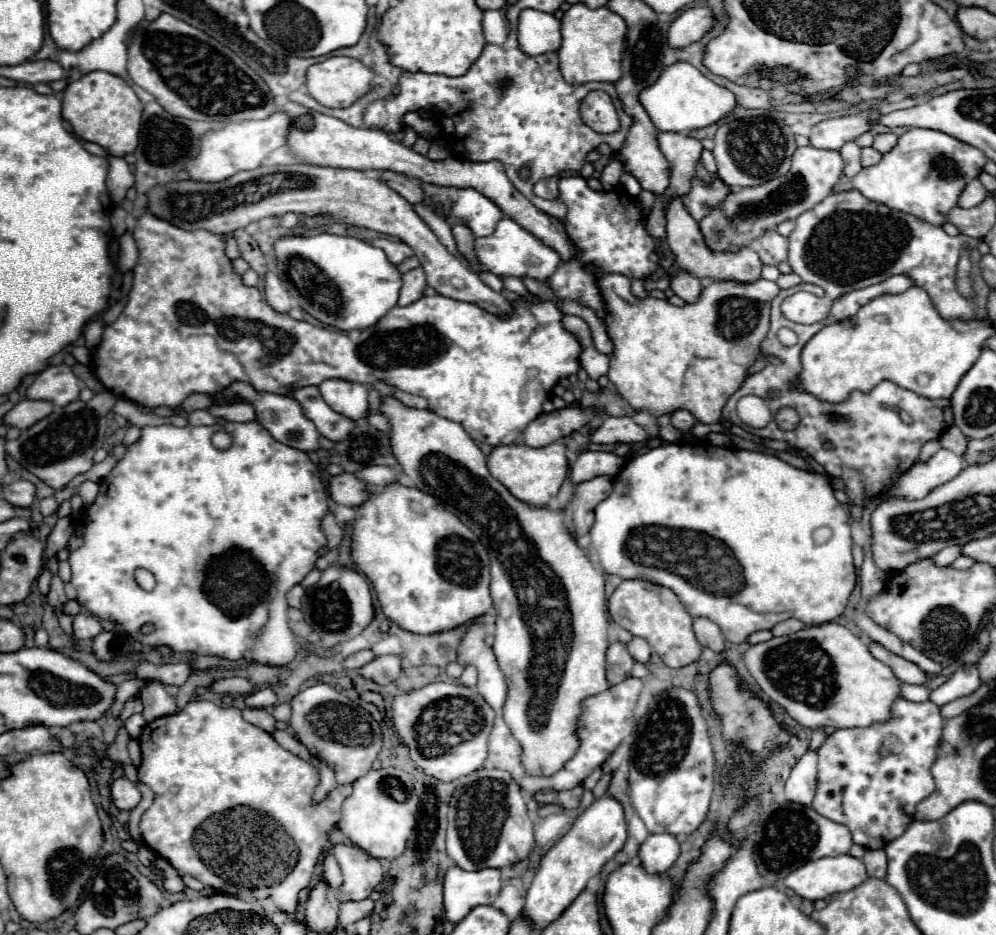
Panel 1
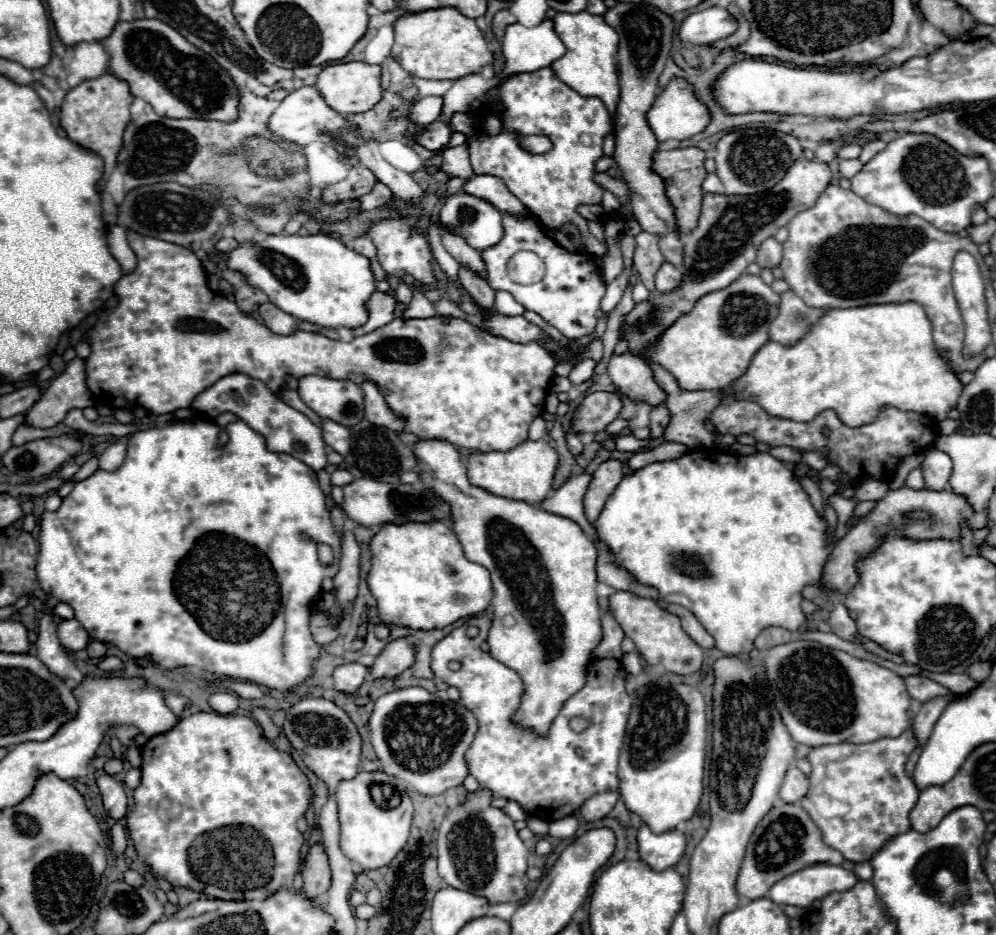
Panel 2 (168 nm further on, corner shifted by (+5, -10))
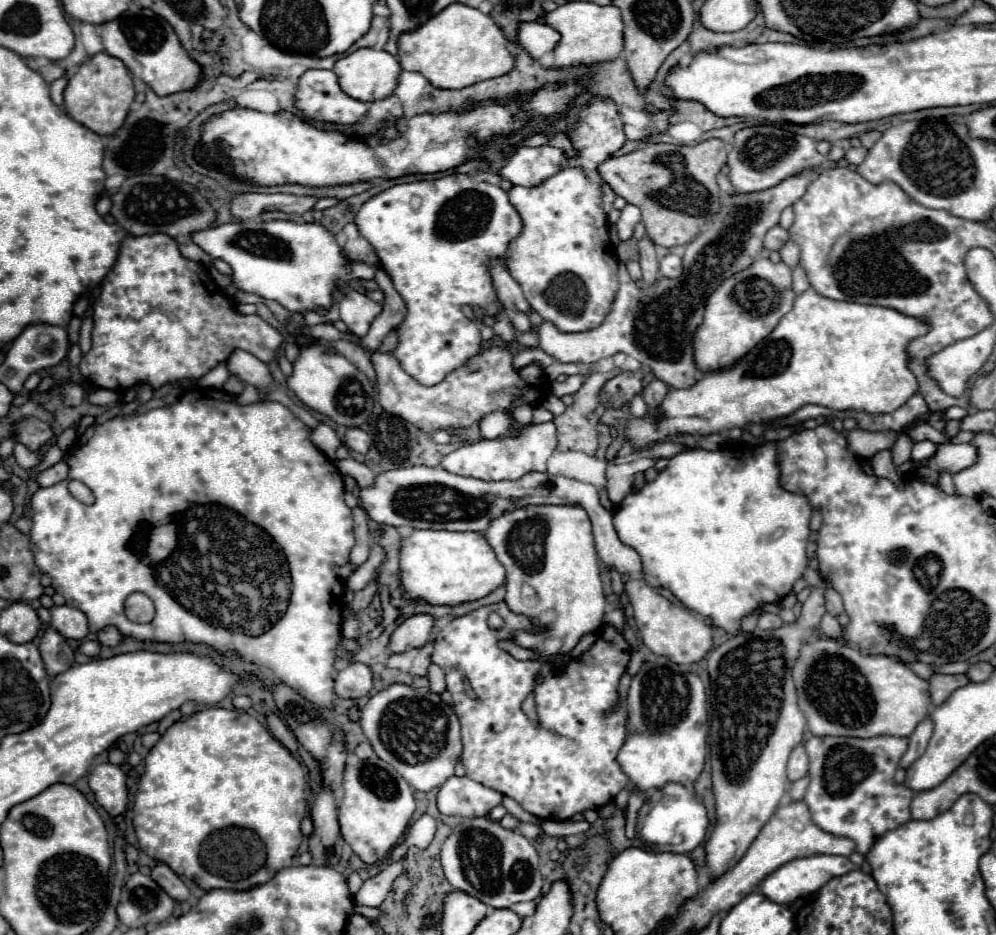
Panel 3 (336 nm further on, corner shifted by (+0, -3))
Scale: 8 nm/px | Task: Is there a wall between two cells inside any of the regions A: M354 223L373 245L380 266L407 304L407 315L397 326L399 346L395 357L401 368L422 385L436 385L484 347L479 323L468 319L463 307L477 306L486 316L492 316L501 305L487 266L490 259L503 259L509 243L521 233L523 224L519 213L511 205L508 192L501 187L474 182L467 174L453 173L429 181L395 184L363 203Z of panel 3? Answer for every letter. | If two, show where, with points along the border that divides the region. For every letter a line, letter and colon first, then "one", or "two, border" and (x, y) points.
A: one

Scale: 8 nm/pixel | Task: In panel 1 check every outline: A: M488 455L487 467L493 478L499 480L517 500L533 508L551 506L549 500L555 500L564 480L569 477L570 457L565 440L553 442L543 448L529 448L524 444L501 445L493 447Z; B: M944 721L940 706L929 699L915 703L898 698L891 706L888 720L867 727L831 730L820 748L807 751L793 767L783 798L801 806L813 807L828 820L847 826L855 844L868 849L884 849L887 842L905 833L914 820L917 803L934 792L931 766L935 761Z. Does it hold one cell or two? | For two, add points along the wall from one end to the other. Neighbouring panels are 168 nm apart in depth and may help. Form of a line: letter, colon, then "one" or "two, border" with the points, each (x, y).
A: one
B: two, border (818, 749), (815, 791), (810, 803), (811, 806)

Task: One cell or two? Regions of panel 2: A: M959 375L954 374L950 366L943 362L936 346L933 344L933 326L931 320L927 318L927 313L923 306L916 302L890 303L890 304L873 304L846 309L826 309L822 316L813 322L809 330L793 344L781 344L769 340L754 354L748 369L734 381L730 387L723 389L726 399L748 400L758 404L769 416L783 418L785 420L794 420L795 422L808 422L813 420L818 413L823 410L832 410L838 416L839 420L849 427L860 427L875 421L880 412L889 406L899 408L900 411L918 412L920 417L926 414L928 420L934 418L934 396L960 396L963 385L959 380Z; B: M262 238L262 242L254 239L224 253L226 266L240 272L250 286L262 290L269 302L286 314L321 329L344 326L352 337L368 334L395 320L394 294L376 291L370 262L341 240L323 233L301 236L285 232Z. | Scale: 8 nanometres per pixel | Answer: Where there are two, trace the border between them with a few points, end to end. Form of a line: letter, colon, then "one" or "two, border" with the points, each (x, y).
A: one
B: two, border (375, 291), (364, 305), (367, 309), (367, 319), (347, 331)

